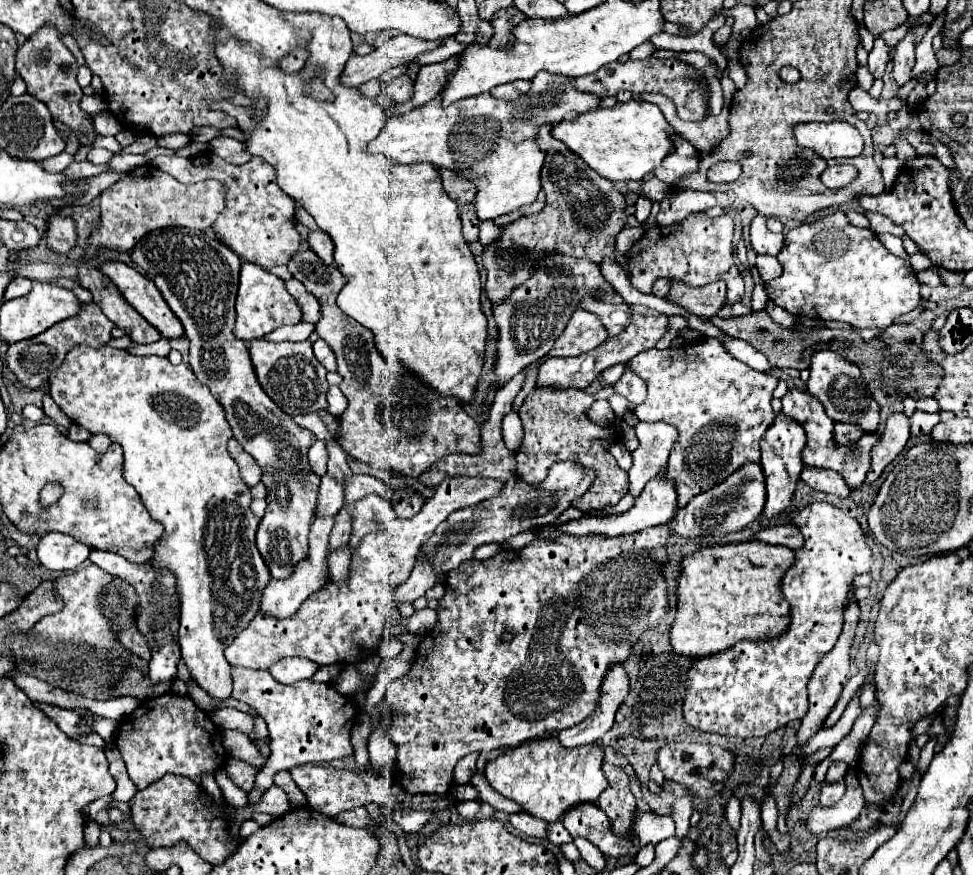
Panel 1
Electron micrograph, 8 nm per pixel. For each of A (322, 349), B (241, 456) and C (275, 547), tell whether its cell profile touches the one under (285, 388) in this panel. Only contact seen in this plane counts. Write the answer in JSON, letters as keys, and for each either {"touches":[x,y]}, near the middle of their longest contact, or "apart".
{"A":{"touches":[317,359]},"B":"apart","C":{"touches":[262,387]}}

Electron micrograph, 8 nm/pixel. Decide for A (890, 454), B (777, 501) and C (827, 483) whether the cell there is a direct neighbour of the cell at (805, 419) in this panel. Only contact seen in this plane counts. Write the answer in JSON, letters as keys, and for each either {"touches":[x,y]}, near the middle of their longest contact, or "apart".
{"A":{"touches":[870,455]},"B":{"touches":[802,429]},"C":{"touches":[834,471]}}

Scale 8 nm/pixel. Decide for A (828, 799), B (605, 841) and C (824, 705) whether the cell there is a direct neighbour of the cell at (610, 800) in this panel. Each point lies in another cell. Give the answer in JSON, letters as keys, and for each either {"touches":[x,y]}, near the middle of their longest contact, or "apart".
{"A":"apart","B":{"touches":[609,823]},"C":"apart"}

